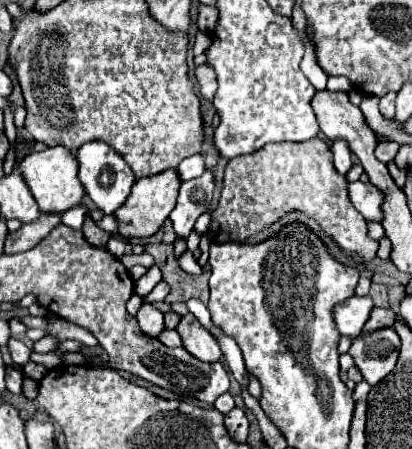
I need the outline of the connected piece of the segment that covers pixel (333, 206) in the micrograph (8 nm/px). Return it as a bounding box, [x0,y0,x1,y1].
[208,138,378,262]

